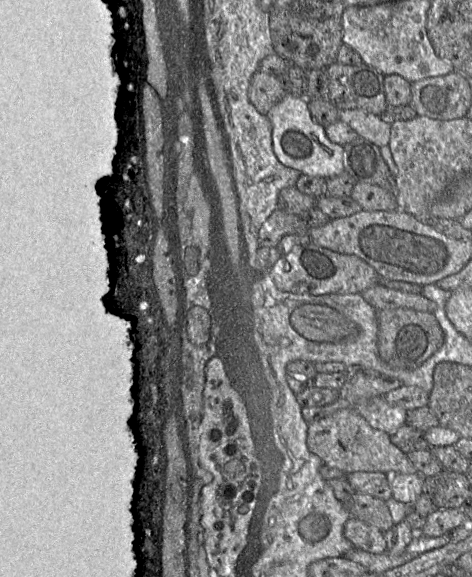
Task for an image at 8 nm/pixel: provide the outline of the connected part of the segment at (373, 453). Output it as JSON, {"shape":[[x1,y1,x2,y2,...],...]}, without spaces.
{"shape":[[353,407,338,410,309,424,307,446,309,451,317,455,323,463,337,468,345,474,357,471,418,473,409,460,408,454,391,442,390,434,371,427]]}

